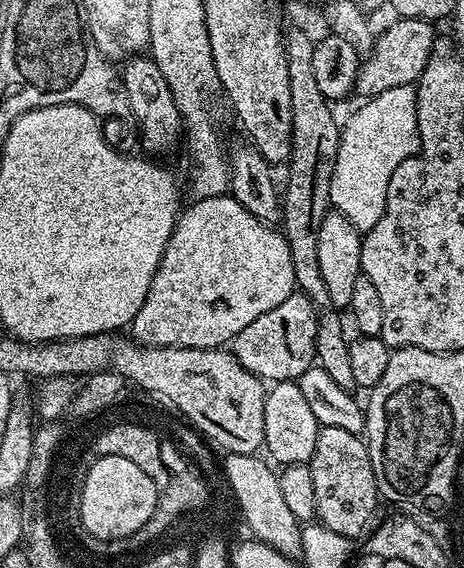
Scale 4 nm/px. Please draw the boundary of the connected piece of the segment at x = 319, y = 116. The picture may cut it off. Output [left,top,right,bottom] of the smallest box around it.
[282,32,341,307]

